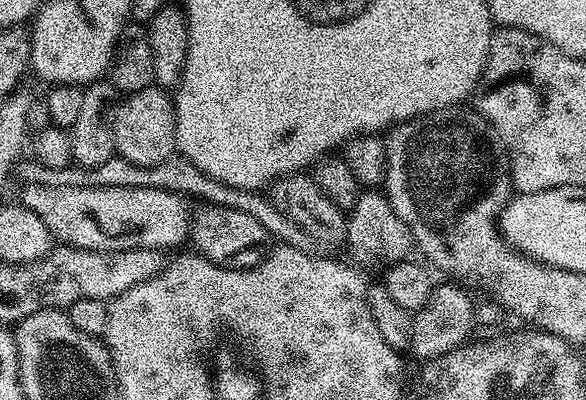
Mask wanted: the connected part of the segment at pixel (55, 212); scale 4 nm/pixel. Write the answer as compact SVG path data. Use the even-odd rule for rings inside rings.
M30 183L19 187L19 205L30 208L59 245L83 250L154 248L165 252L190 238L189 204L174 191L150 187L47 187Z

